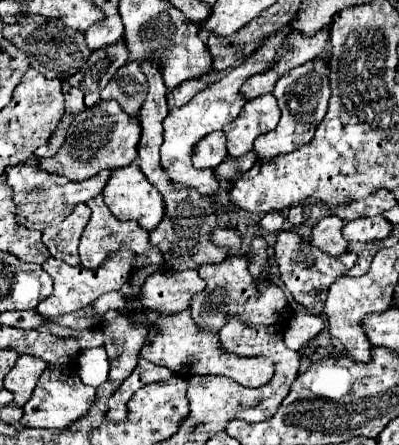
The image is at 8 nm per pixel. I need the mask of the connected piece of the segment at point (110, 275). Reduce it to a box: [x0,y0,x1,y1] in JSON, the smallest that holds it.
[37,251,131,317]

